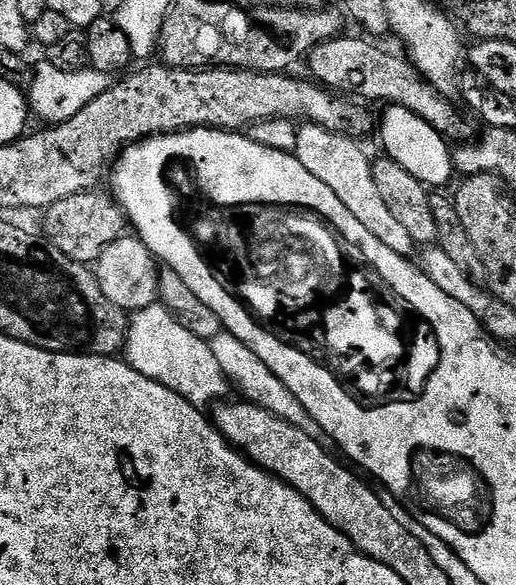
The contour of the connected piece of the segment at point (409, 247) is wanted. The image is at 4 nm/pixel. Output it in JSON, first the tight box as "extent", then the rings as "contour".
{"extent":[293,123,416,258],"contour":[[[303,123],[298,128],[293,155],[298,157],[308,174],[320,178],[320,182],[324,182],[324,186],[328,186],[328,190],[332,190],[332,194],[336,194],[336,198],[340,198],[340,202],[352,210],[356,222],[360,222],[368,234],[380,238],[388,250],[396,250],[396,254],[407,258],[413,257],[413,252],[416,252],[414,239],[408,235],[408,230],[404,230],[402,223],[396,222],[392,210],[388,210],[385,205],[384,198],[380,198],[374,182],[371,157],[366,157],[358,144],[361,143],[357,139],[328,132],[315,124]]]}

